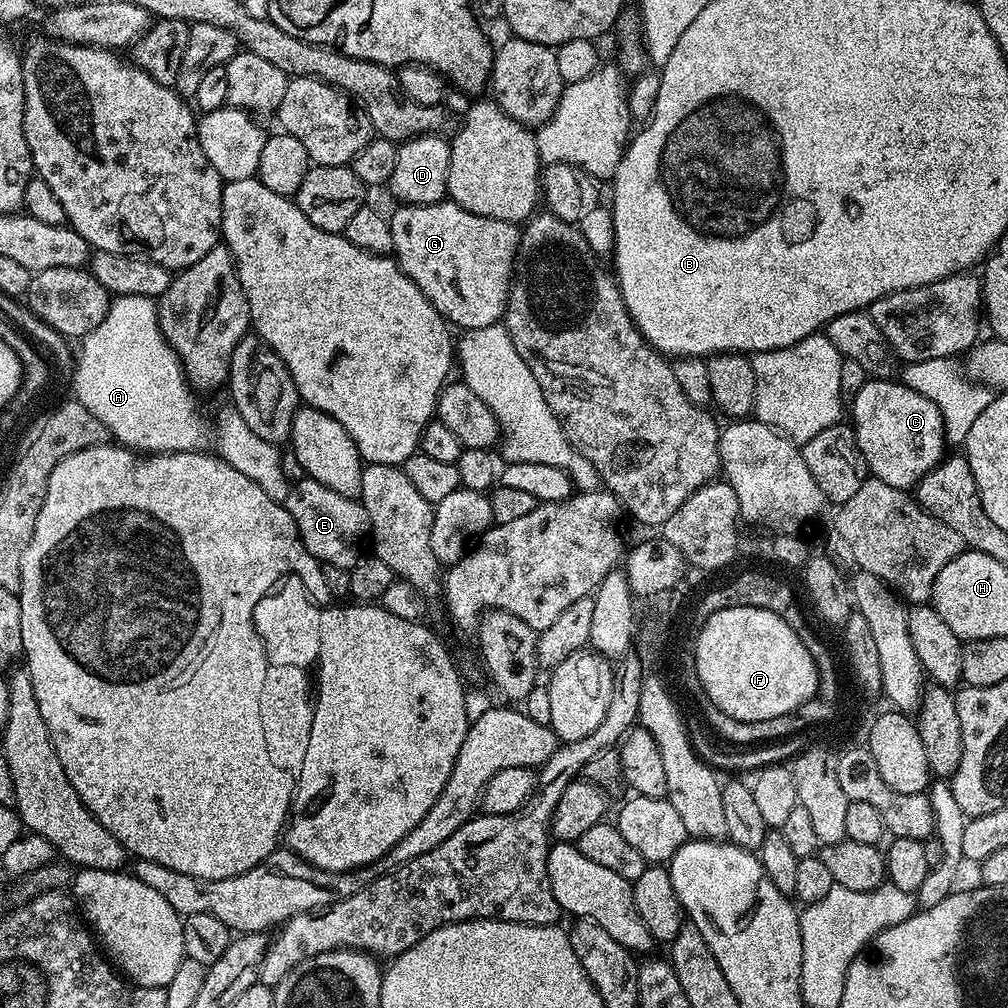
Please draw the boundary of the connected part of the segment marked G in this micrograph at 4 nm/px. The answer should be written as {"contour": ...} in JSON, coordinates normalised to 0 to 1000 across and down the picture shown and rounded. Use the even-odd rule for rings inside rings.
{"contour":[[[438,200],[435,202],[402,202],[394,205],[393,211],[388,211],[389,231],[391,232],[391,244],[389,249],[391,257],[397,266],[411,280],[411,284],[415,284],[415,288],[419,288],[419,292],[423,292],[425,299],[431,304],[431,308],[435,308],[435,312],[444,318],[445,322],[456,324],[456,327],[465,325],[477,325],[478,323],[486,323],[487,321],[497,320],[500,306],[504,302],[504,289],[508,283],[508,271],[512,261],[512,248],[516,245],[517,227],[511,222],[495,218],[494,216],[482,216],[474,212],[466,212],[458,204],[447,200]]]}

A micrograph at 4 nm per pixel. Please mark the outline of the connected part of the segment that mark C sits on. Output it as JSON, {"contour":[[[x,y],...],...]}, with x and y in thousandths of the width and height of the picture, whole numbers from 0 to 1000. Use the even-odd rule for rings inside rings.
{"contour":[[[861,375],[853,387],[844,394],[844,424],[849,426],[849,438],[859,454],[861,467],[879,482],[908,485],[913,475],[926,468],[938,451],[937,416],[923,399],[911,391],[907,383],[888,381],[885,375]]]}

